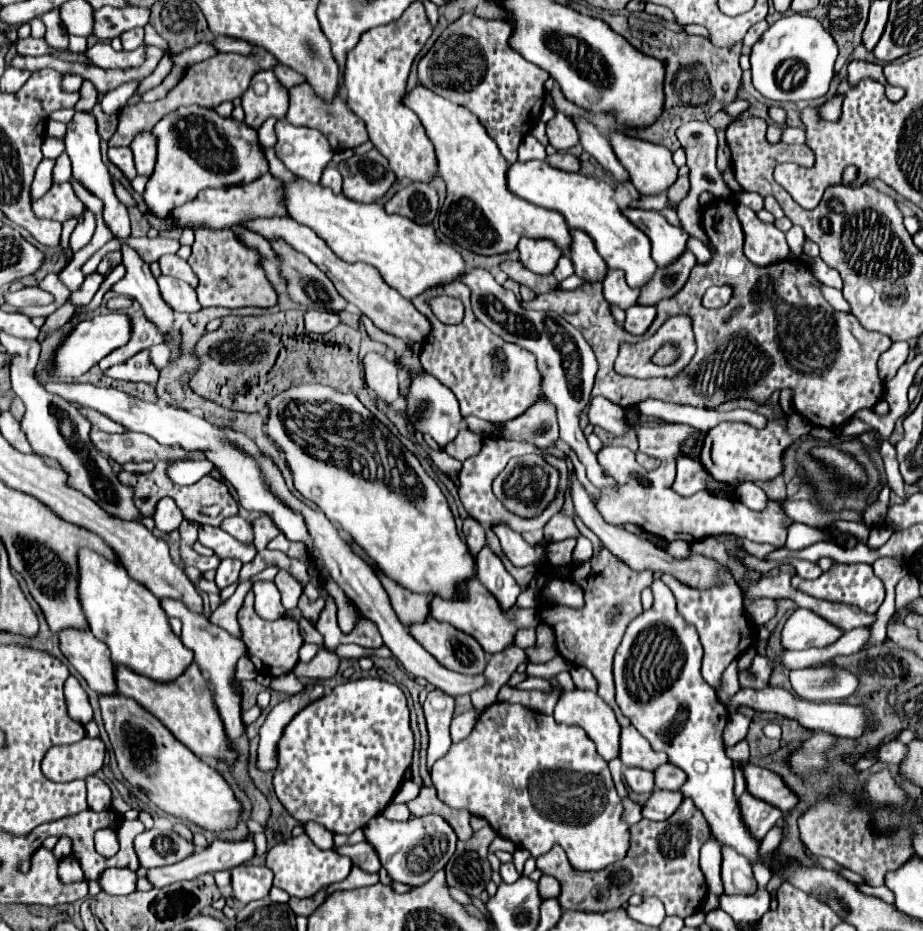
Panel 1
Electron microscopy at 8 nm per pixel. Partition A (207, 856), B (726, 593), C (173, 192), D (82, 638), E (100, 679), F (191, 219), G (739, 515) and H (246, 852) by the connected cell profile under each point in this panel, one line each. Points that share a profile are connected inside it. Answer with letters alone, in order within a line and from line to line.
A H
B
C
D E
F
G

